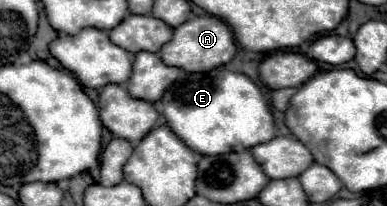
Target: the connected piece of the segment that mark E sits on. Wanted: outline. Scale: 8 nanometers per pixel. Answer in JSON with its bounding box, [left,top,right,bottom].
[163,69,275,155]

